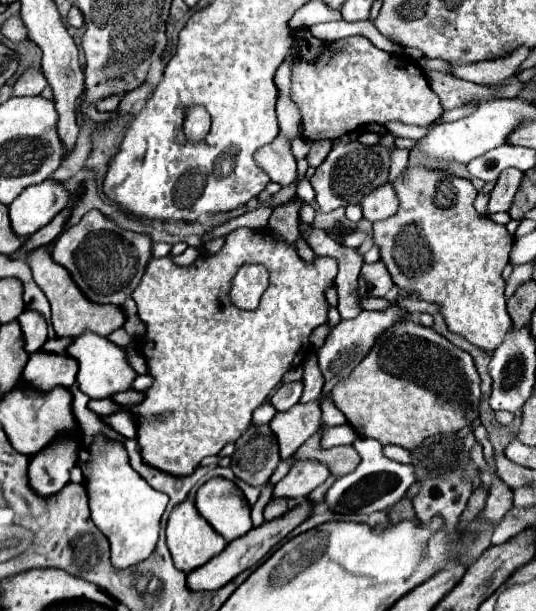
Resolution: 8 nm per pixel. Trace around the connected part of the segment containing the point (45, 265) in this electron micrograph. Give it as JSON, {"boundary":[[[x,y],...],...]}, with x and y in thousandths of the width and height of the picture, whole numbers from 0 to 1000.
{"boundary":[[[69,406],[62,412],[54,412],[47,419],[47,426],[54,429],[58,442],[62,442],[62,455],[69,462],[69,468],[84,478],[91,498],[95,498],[95,530],[103,537],[103,547],[114,553],[114,550],[129,550],[129,553],[140,553],[147,550],[147,543],[159,543],[159,540],[170,540],[185,550],[203,550],[211,540],[226,537],[229,527],[233,527],[233,517],[222,504],[215,501],[188,501],[188,498],[170,498],[136,465],[132,452],[125,452],[125,442],[118,442],[110,432],[103,432],[95,426],[95,416],[91,409],[84,406]]]}

